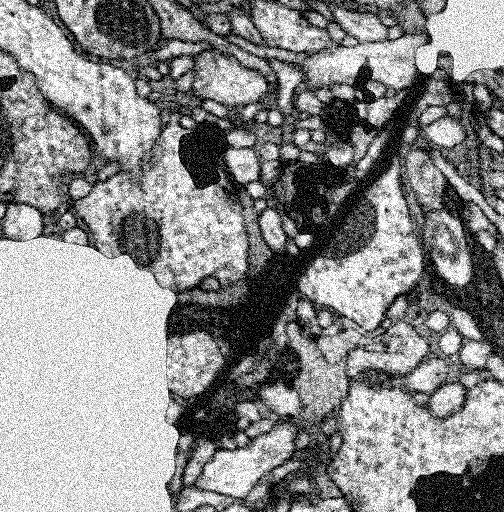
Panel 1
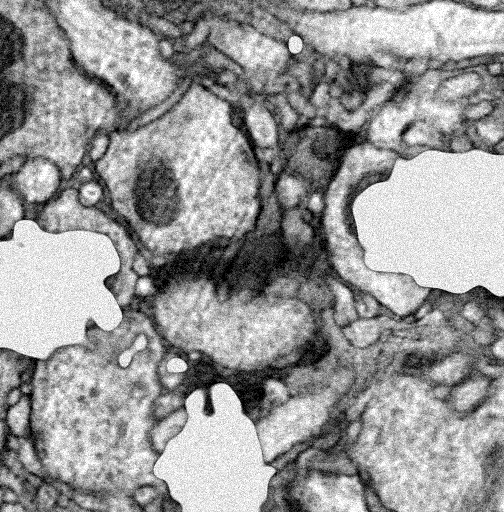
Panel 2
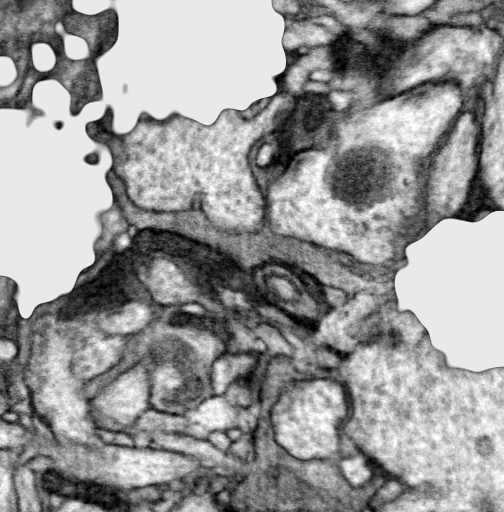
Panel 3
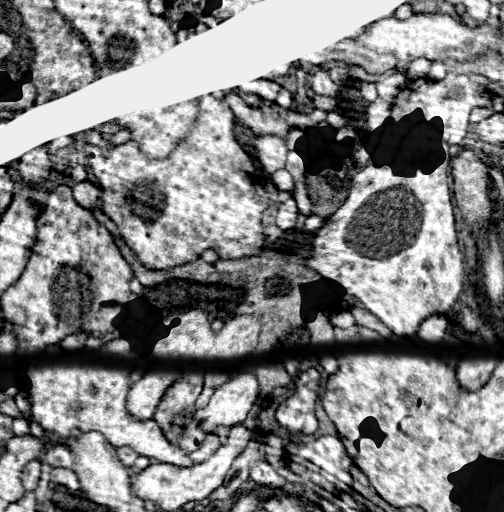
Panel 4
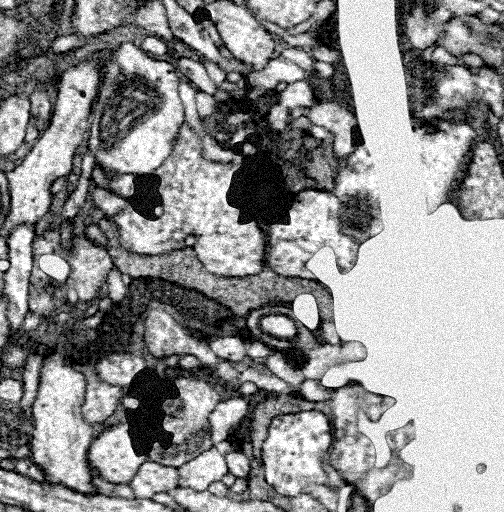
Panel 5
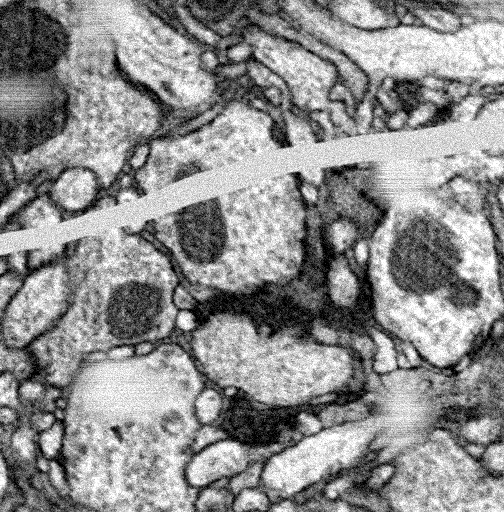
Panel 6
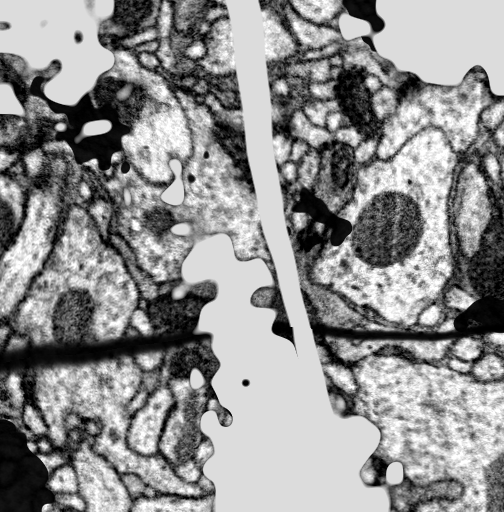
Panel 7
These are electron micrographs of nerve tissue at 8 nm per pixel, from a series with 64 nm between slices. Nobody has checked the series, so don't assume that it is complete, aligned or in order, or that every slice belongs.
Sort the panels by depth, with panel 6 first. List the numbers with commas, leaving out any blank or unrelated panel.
6, 2, 1, 4, 7, 3, 5

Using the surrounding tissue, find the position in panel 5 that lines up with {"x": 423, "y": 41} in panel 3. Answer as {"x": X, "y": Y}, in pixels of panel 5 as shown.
{"x": 428, "y": 78}

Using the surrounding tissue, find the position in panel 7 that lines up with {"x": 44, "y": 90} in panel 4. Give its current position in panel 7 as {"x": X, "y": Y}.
{"x": 46, "y": 127}

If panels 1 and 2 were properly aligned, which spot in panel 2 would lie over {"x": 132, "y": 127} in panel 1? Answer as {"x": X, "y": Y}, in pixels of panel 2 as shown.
{"x": 155, "y": 86}

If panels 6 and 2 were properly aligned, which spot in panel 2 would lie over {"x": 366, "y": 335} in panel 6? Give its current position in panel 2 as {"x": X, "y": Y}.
{"x": 324, "y": 284}

